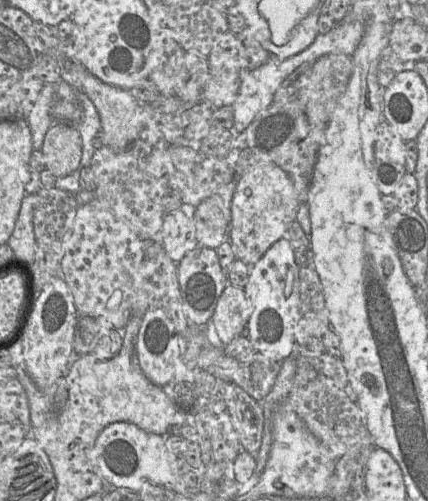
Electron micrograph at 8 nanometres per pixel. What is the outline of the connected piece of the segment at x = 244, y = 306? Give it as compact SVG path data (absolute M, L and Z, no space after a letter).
M228 283L212 315L217 335L224 346L241 335L247 327L251 312L251 301L244 288Z

